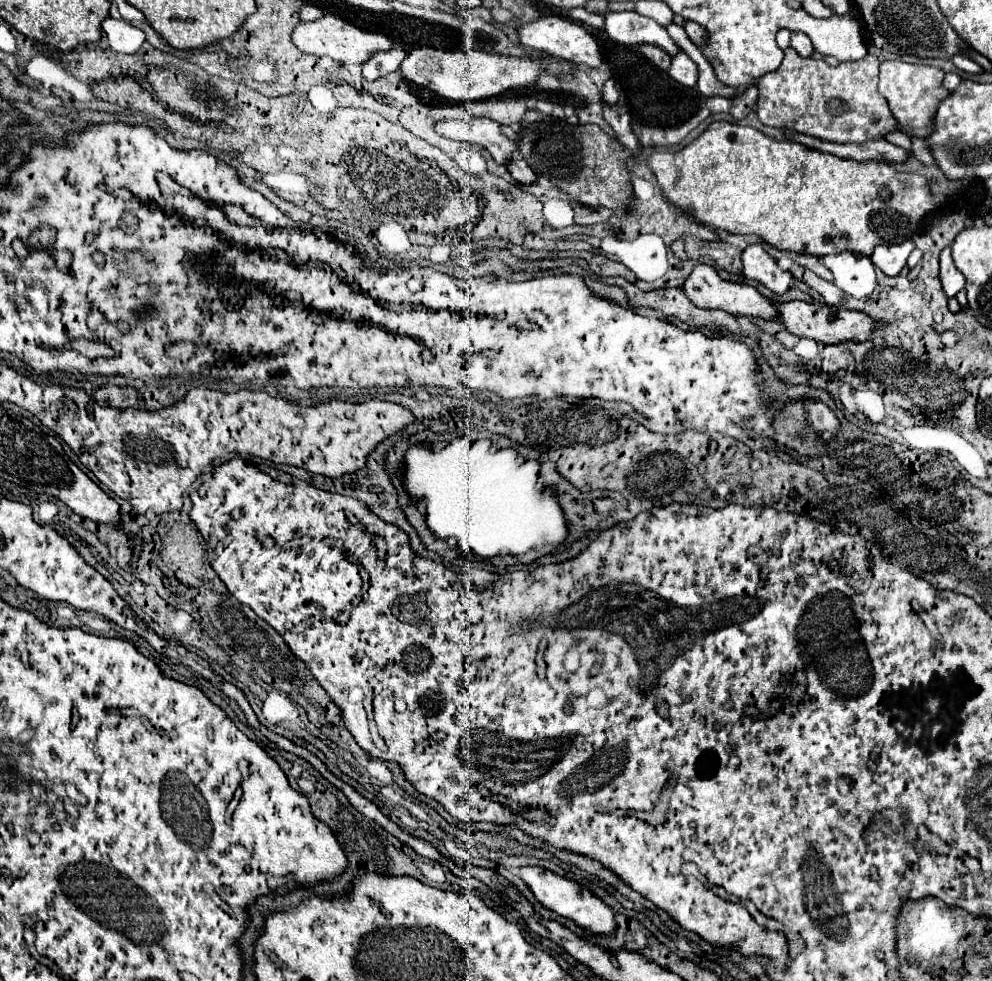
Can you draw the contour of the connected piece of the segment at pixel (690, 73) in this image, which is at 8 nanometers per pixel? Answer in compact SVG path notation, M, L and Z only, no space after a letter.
M678 53L676 57L672 57L672 65L670 65L668 73L678 83L688 85L688 87L696 87L698 67L696 67L696 63L686 53Z

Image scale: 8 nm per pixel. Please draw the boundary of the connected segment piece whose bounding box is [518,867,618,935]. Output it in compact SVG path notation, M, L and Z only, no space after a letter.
M520 867L518 869L518 877L524 879L524 883L530 887L530 891L534 893L534 897L550 911L566 917L566 919L572 919L578 927L590 931L590 933L596 933L596 935L612 935L618 927L616 919L614 919L614 911L602 903L596 895L592 895L586 887L578 885L576 881L570 881L570 879L564 879L564 877L558 877L556 873L552 871L546 871L542 867Z

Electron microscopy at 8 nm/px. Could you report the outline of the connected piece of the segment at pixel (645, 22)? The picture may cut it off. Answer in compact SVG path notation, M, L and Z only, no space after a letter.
M608 11L604 13L604 31L608 37L622 45L650 43L662 47L666 53L676 55L680 47L672 41L668 31L654 19L644 17L636 11Z

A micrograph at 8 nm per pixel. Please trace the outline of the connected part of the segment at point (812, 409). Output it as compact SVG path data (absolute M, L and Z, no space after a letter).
M806 401L804 409L808 413L808 423L814 431L818 431L824 439L828 439L832 433L836 433L840 429L840 423L836 419L836 415L820 401Z

